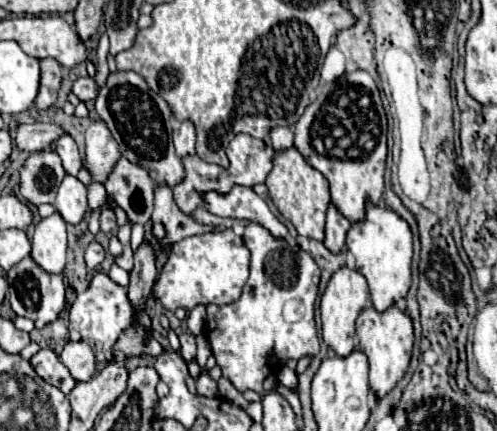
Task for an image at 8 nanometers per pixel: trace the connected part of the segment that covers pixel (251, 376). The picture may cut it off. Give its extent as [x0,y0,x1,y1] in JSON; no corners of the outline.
[207,223,321,395]

